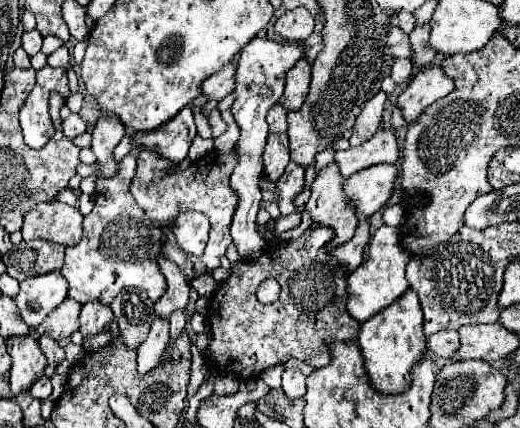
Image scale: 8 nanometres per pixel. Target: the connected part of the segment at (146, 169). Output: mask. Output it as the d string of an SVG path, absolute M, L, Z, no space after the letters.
M235 148L229 152L211 150L207 156L191 162L183 170L177 164L171 164L171 160L163 160L159 156L155 156L155 152L149 152L149 150L141 150L137 156L137 174L131 184L131 194L133 194L135 202L139 204L139 208L151 218L153 224L157 224L157 226L169 224L173 218L177 218L179 214L183 214L187 210L197 210L197 212L203 212L205 216L209 216L211 232L209 232L209 242L207 242L203 256L187 256L179 248L173 232L171 230L165 232L167 242L163 246L163 254L169 260L173 260L189 276L189 280L219 268L221 266L219 258L227 254L227 246L229 246L227 228L231 226L231 216L235 214L235 204L239 200L239 196L235 196L235 192L231 192L231 182L229 182L235 162L237 162Z

